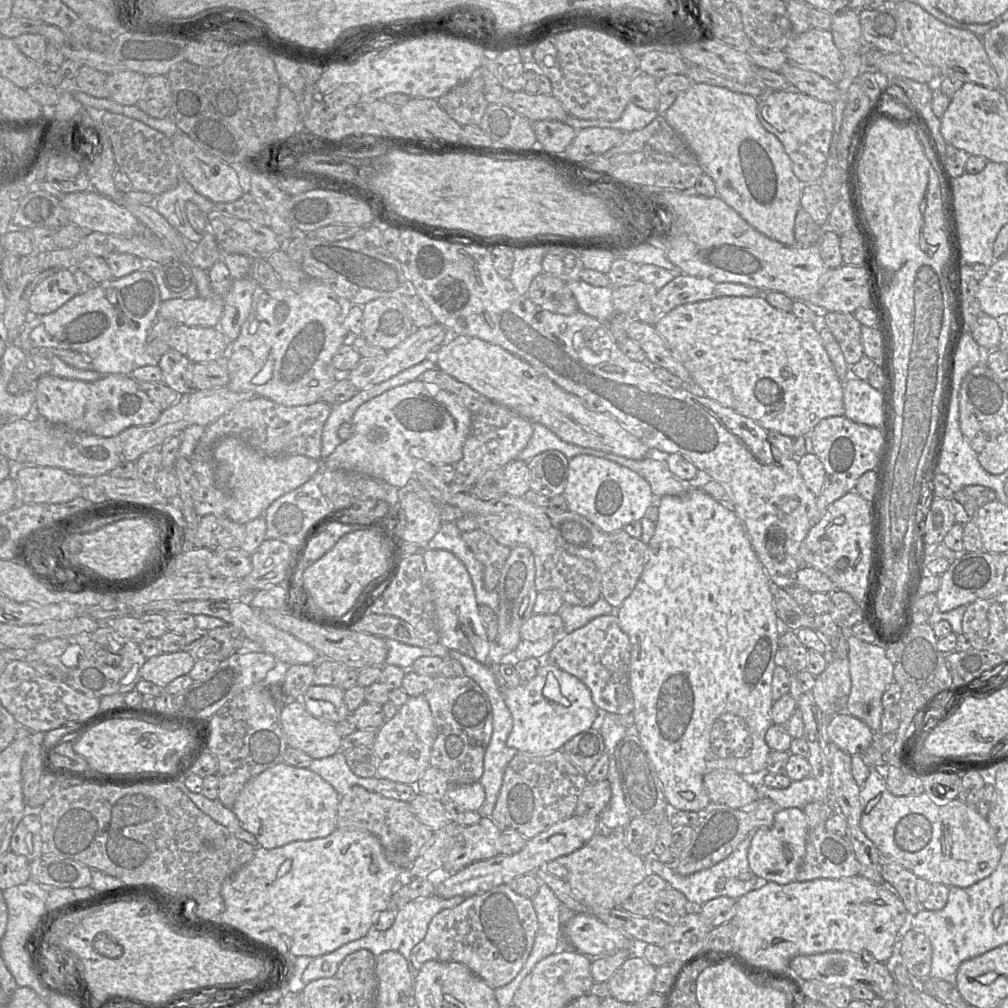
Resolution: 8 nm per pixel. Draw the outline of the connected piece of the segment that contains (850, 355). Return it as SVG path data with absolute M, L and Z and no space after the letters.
M821 312L825 325L838 342L846 363L852 366L864 355L861 340L861 323L853 313Z

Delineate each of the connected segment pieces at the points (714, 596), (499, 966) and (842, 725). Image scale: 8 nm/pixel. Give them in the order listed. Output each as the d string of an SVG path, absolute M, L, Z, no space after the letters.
M690 488L682 495L664 495L657 498L659 516L655 532L647 544L647 561L631 594L615 610L621 630L631 644L630 689L634 700L634 730L640 738L657 776L671 811L705 811L711 801L703 785L705 774L714 770L730 770L748 778L759 778L766 772L770 748L765 735L773 724L771 718L772 677L776 667L779 624L773 607L770 578L755 553L746 530L731 506L727 506L707 494L701 488Z
M503 884L436 914L429 923L424 939L412 949L411 960L417 972L428 960L460 962L497 989L510 983L521 971L532 951L537 930L538 919L532 899L515 893L508 884Z
M840 711L830 718L826 733L832 743L849 755L860 754L874 739L868 725L846 711Z

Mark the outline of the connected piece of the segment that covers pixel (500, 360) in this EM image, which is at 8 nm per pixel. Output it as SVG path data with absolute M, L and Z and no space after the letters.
M456 335L448 339L435 351L434 360L436 366L443 372L467 384L490 401L510 408L532 423L540 423L546 426L567 443L630 459L642 459L651 453L651 449L645 443L626 431L613 416L588 409L579 397L563 390L532 365L496 344L474 336Z

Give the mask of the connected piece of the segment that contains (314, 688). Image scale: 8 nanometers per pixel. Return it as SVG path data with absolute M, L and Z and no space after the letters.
M313 684L302 695L301 701L313 716L338 723L352 713L344 702L344 691L339 686Z

